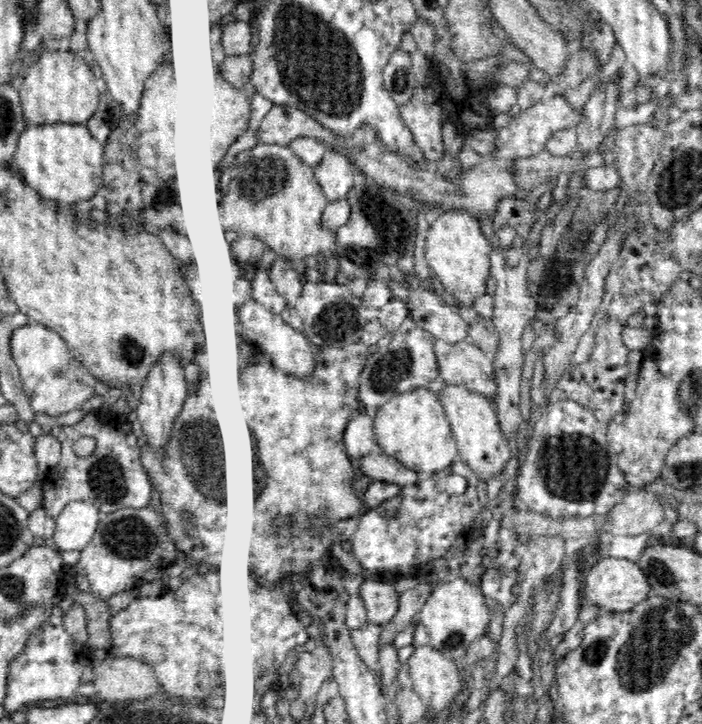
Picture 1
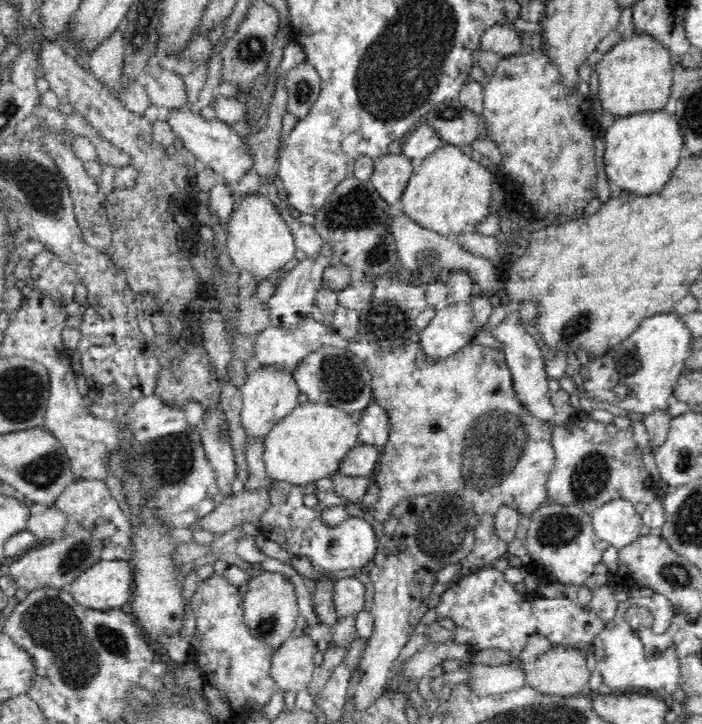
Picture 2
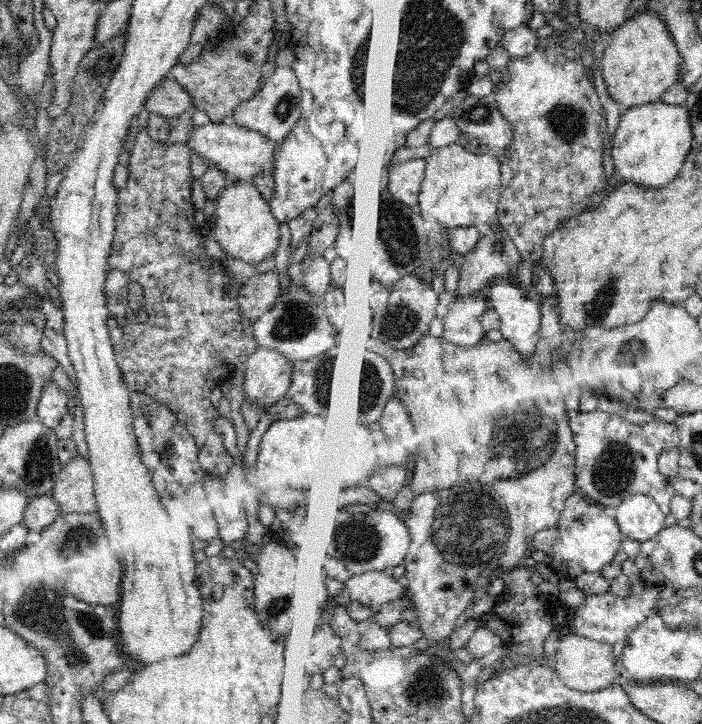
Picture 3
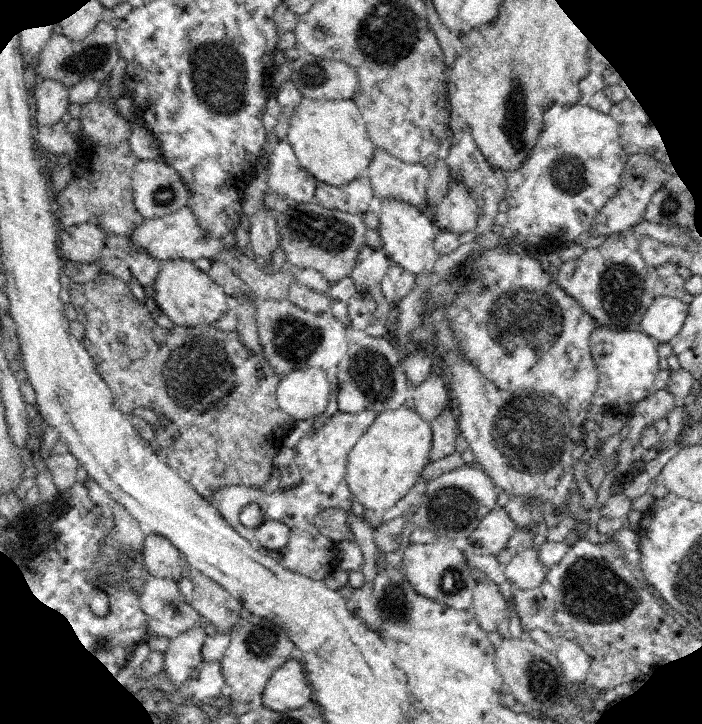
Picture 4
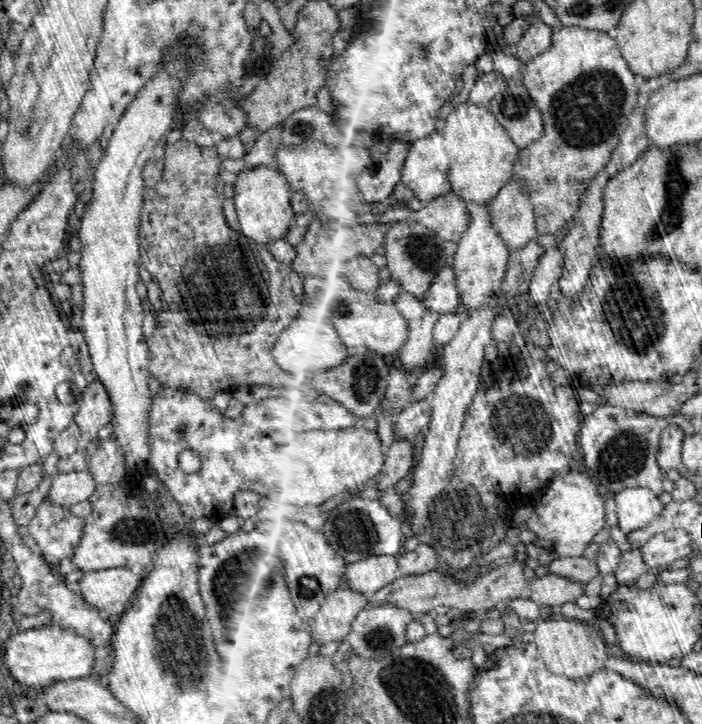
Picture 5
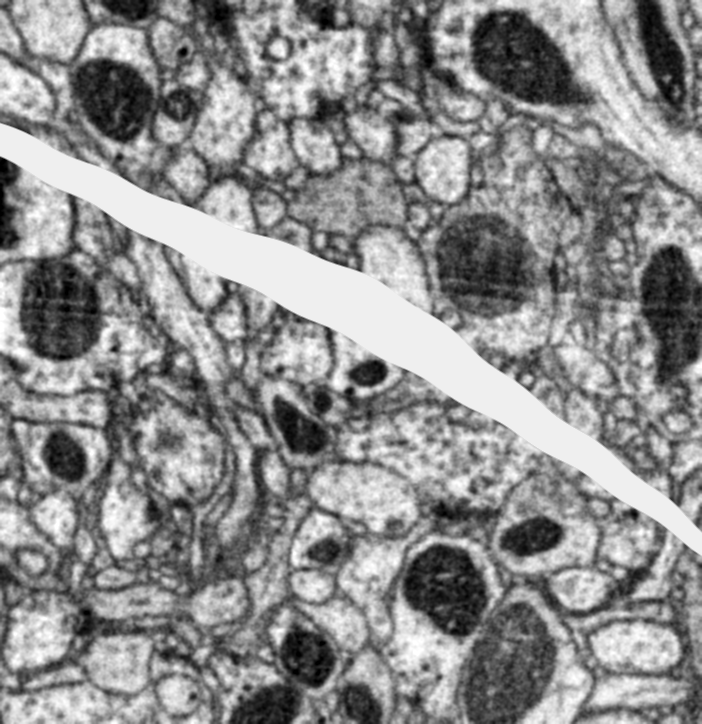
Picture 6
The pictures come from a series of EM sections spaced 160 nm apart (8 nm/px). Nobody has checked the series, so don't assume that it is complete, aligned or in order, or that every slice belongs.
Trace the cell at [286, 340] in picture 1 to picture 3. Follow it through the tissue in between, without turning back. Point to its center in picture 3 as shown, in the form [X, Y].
[464, 325]

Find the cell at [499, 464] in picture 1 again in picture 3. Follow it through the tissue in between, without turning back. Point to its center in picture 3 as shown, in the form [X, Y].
[269, 374]

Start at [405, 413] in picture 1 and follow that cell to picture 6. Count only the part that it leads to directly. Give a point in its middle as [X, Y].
[364, 492]

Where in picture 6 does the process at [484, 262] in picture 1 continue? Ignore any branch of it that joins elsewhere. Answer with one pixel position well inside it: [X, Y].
[441, 169]

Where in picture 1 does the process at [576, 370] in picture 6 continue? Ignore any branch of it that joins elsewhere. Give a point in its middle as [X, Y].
[688, 337]

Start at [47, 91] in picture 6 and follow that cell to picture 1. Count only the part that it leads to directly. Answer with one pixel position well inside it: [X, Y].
[62, 163]

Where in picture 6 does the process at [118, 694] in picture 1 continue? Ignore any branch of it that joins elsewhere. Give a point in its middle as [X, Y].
[118, 663]

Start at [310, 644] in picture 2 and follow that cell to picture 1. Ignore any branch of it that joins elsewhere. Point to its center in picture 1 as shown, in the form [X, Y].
[434, 677]

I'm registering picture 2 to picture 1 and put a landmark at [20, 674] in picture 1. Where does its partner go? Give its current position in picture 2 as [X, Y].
[655, 672]

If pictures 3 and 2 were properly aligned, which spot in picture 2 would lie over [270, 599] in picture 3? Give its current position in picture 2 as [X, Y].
[272, 602]

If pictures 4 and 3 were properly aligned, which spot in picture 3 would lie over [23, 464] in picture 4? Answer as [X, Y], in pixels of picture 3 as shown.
[7, 247]

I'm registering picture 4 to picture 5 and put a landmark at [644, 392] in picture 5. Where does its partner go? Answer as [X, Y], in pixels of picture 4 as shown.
[606, 215]

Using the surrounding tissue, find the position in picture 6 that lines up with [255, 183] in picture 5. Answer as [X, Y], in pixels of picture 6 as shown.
[455, 160]

